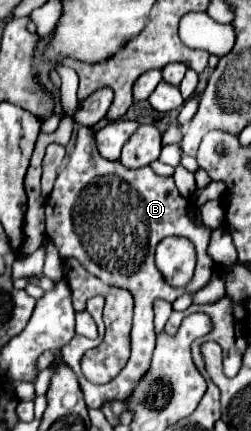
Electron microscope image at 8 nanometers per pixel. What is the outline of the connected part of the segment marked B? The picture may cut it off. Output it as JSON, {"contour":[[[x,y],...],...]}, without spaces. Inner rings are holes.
{"contour":[[[80,126],[78,130],[78,140],[76,140],[76,148],[70,156],[70,162],[66,166],[66,170],[62,170],[56,178],[56,184],[54,184],[54,190],[52,194],[48,196],[46,200],[46,236],[52,240],[52,244],[58,248],[60,256],[62,258],[76,258],[90,274],[94,274],[96,278],[108,282],[108,284],[114,284],[114,286],[120,286],[120,288],[126,288],[132,292],[134,296],[134,330],[132,330],[132,356],[128,360],[128,366],[122,368],[122,372],[108,384],[104,386],[98,386],[98,384],[92,384],[84,378],[82,370],[80,370],[80,358],[84,356],[86,350],[98,346],[102,342],[105,335],[105,325],[103,322],[103,308],[104,298],[92,298],[88,300],[86,304],[86,310],[92,314],[92,318],[96,318],[96,324],[98,324],[98,338],[90,340],[86,336],[80,336],[76,334],[64,348],[62,348],[62,354],[64,354],[64,362],[72,368],[72,372],[76,374],[78,378],[78,384],[80,384],[80,390],[84,394],[84,402],[86,406],[92,406],[92,408],[100,408],[102,402],[106,400],[112,400],[112,398],[118,398],[118,400],[124,400],[132,388],[136,386],[136,382],[142,378],[142,374],[148,370],[150,366],[150,358],[152,358],[152,350],[154,350],[154,340],[156,340],[156,332],[154,332],[154,312],[152,312],[152,302],[156,298],[164,298],[168,302],[174,302],[180,294],[184,292],[198,292],[204,284],[210,282],[212,274],[218,270],[218,266],[214,264],[214,260],[206,254],[206,248],[208,248],[208,242],[210,242],[210,234],[212,230],[210,228],[200,228],[196,226],[190,218],[188,218],[188,212],[192,210],[192,202],[184,196],[180,196],[180,192],[176,190],[174,186],[174,178],[172,176],[158,176],[154,174],[154,170],[150,166],[144,166],[140,170],[130,170],[126,166],[120,164],[120,160],[106,160],[98,154],[96,150],[96,142],[94,142],[94,132],[90,128],[84,128]],[[166,236],[184,236],[188,240],[192,240],[192,244],[196,246],[196,274],[194,278],[190,280],[190,284],[186,284],[184,288],[172,288],[170,284],[166,284],[164,276],[160,276],[158,268],[156,268],[156,262],[154,262],[154,250],[158,246],[160,240],[164,240]]]}

